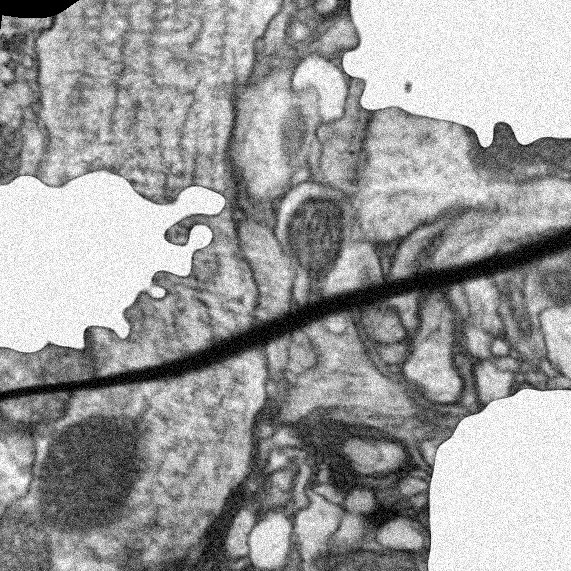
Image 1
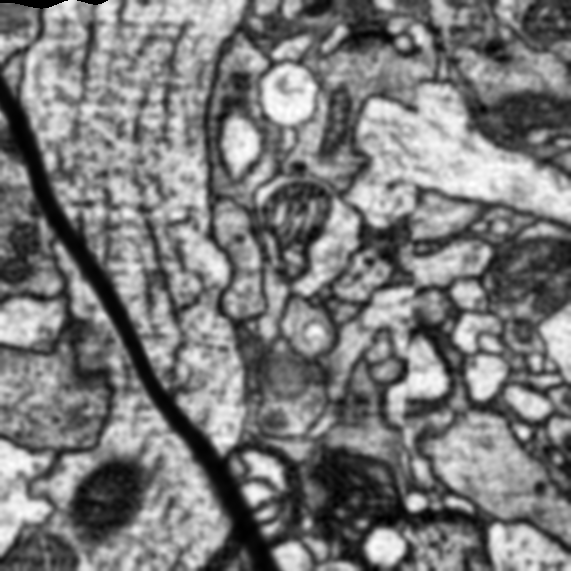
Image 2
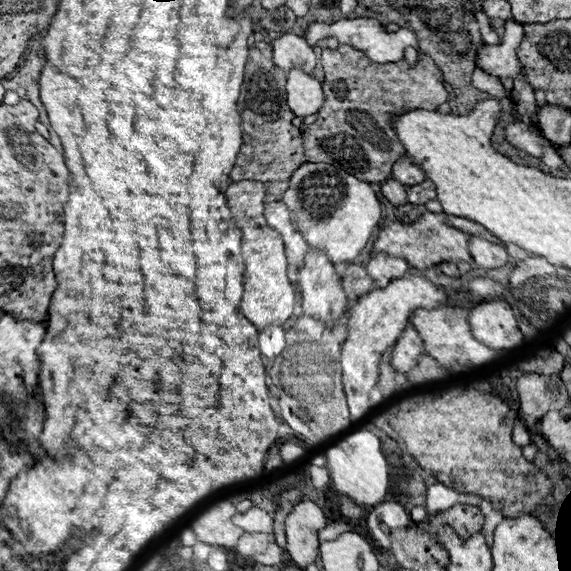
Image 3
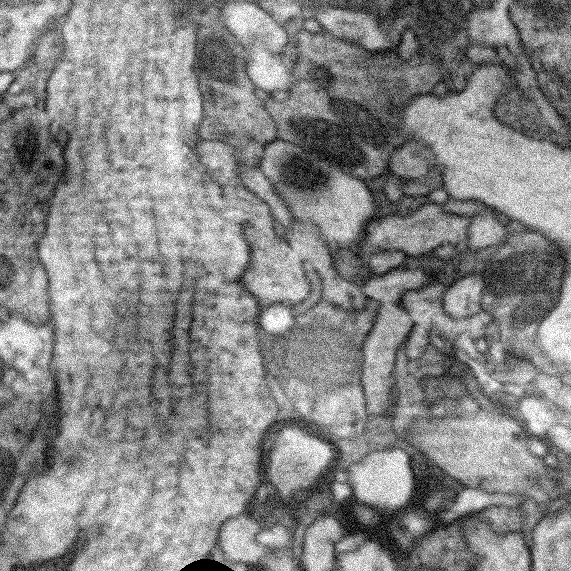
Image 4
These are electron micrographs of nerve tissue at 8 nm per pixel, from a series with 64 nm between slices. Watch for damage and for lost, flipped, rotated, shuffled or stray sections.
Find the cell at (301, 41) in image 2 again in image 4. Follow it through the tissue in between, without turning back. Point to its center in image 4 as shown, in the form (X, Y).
(248, 22)

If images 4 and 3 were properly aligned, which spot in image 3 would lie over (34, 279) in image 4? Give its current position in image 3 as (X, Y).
(40, 288)

